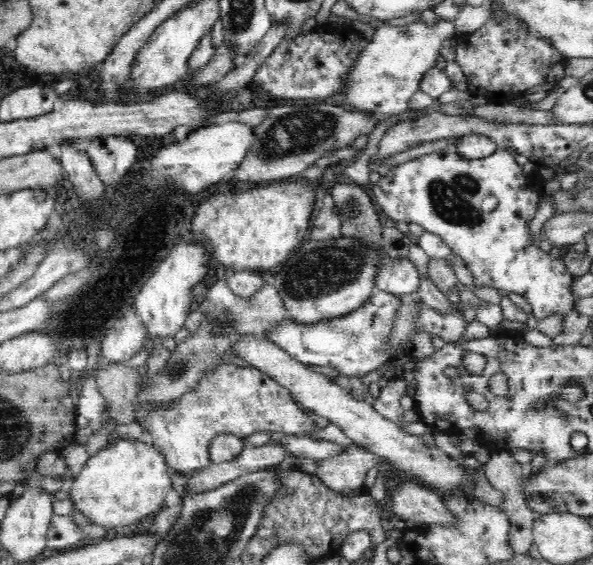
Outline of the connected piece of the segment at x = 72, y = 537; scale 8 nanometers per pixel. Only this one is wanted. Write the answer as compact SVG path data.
M54 514L51 517L46 549L78 549L86 542L89 542L89 537L83 533L81 525L75 521L72 514Z

